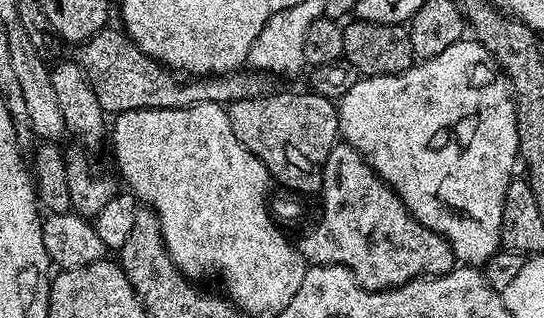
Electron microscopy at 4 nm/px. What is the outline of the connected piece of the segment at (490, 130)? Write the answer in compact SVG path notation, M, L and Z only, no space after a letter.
M474 38L457 40L448 50L440 50L440 54L423 59L415 63L406 72L398 76L367 76L353 81L342 99L337 101L338 130L341 139L351 144L362 155L369 168L373 168L394 193L402 200L402 205L418 219L428 230L442 236L450 243L454 251L455 261L466 266L482 266L499 251L500 237L502 235L502 207L506 201L506 191L512 179L510 171L514 163L519 163L519 144L517 136L516 110L514 109L513 94L505 73L499 68L492 54Z

